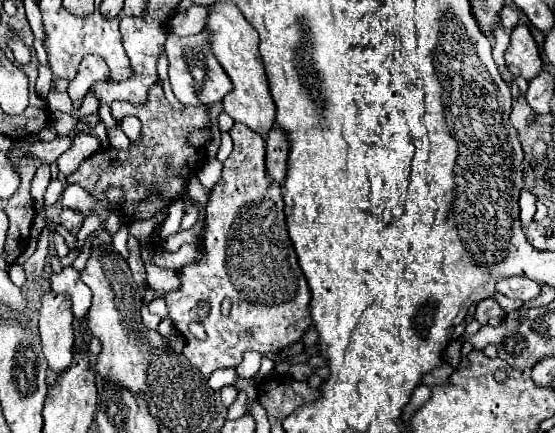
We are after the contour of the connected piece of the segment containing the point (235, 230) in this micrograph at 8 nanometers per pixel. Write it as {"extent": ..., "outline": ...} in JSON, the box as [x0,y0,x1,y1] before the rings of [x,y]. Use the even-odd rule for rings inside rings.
{"extent":[165,123,311,377],"outline":[[[235,123],[229,131],[233,139],[233,153],[223,163],[221,179],[209,193],[209,203],[205,207],[205,227],[201,237],[201,259],[185,265],[179,271],[181,287],[165,295],[165,303],[169,309],[169,317],[175,329],[185,337],[183,355],[205,375],[209,377],[215,369],[223,367],[237,367],[245,351],[259,351],[271,353],[285,349],[301,339],[305,329],[311,325],[309,315],[309,287],[305,275],[297,263],[295,249],[291,245],[285,215],[283,215],[283,197],[281,185],[271,183],[265,175],[265,141],[261,135],[253,133],[247,125]],[[231,299],[231,313],[225,317],[221,313],[221,301]],[[199,303],[209,305],[209,315],[199,315]],[[189,321],[201,321],[207,339],[199,341],[187,329]]]}

